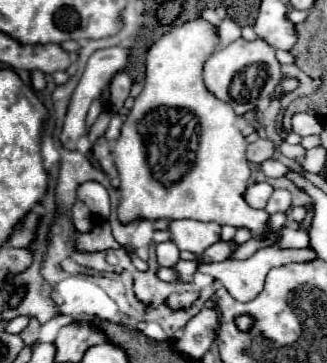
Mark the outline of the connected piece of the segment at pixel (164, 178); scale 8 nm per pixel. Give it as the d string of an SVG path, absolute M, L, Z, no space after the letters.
M198 18L172 28L148 50L144 90L136 98L134 108L124 122L120 138L112 144L114 164L120 174L120 204L116 212L122 224L130 224L134 220L192 218L216 222L220 226L246 228L256 240L262 240L268 232L274 232L268 224L270 214L266 210L252 208L244 200L250 168L244 156L246 138L236 127L245 125L245 119L234 114L222 100L216 100L216 96L212 96L202 82L202 66L218 42L220 40L214 36L214 28L206 20Z

